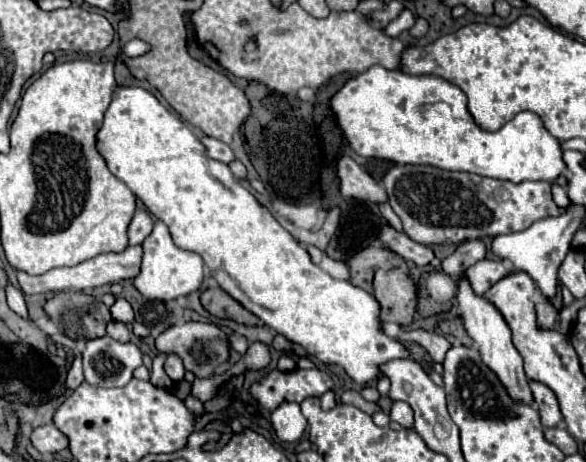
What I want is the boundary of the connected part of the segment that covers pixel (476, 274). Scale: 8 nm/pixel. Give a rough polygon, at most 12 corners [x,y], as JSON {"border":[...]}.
{"border":[[482,259],[468,267],[478,295],[508,277],[514,269],[502,261]]}

